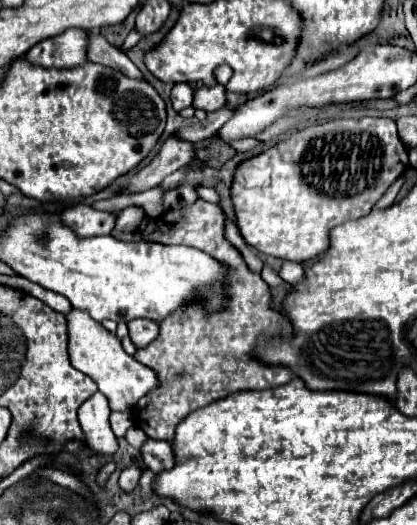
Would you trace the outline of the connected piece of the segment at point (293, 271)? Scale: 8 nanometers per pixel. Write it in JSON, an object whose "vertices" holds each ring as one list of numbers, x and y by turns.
{"vertices":[[285,261,280,272,279,276,289,285,295,285,304,278,304,268,300,263]]}

